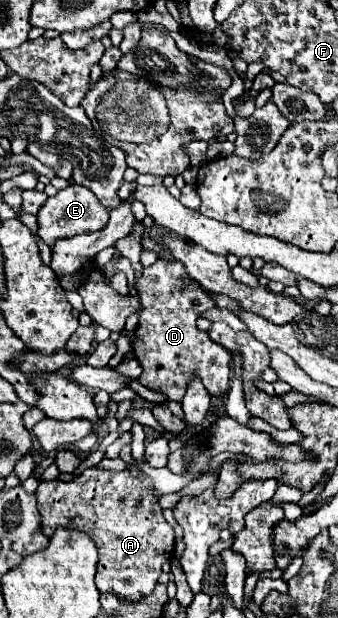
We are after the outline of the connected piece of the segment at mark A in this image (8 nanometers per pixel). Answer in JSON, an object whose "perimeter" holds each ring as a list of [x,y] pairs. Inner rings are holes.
{"perimeter":[[[89,467],[75,475],[71,481],[41,481],[35,497],[47,537],[53,535],[55,527],[79,529],[93,537],[99,549],[99,569],[95,575],[95,583],[101,593],[117,593],[129,601],[139,601],[147,593],[153,593],[163,563],[171,561],[173,557],[175,539],[173,527],[165,521],[163,509],[159,507],[159,495],[155,493],[153,483],[147,475],[133,475],[129,469],[107,471],[99,467]]]}

